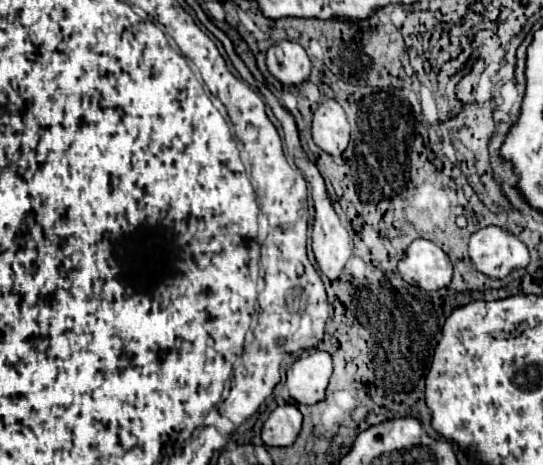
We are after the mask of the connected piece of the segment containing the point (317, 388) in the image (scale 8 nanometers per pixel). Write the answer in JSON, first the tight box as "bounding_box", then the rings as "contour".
{"bounding_box":[287,352,333,404],"contour":[[[313,352],[297,358],[287,368],[287,388],[297,404],[317,404],[325,396],[329,376],[333,372],[327,352]]]}

